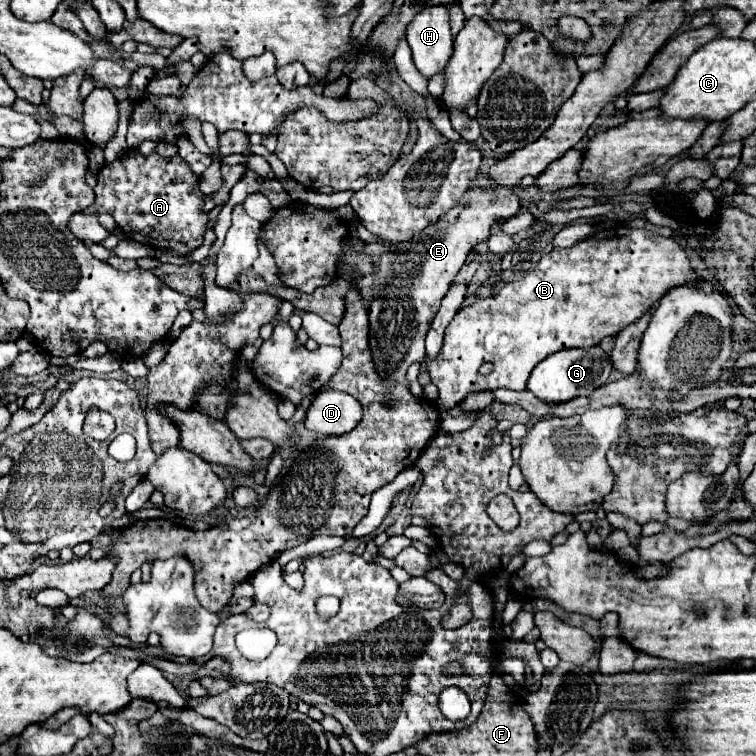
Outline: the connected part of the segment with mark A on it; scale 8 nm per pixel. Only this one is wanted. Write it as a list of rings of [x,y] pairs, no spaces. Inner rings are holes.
[[[131,150],[99,170],[95,202],[85,212],[107,212],[131,240],[187,256],[203,244],[207,218],[201,214],[201,206],[203,192],[199,190],[199,178],[181,156],[165,160],[157,152],[141,156],[137,150]]]

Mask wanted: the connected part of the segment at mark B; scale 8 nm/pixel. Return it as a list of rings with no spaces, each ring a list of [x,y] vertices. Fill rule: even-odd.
[[[617,224],[601,228],[571,248],[553,248],[537,262],[535,270],[505,284],[499,294],[481,298],[471,306],[463,306],[455,314],[455,320],[447,326],[439,356],[435,360],[427,360],[431,380],[439,388],[439,402],[447,410],[457,406],[471,392],[495,388],[525,390],[531,370],[547,356],[565,348],[597,346],[605,336],[617,336],[623,328],[653,310],[657,300],[671,288],[693,284],[697,284],[697,276],[683,248],[673,238],[663,238],[649,230]],[[483,362],[493,362],[493,372],[487,376],[479,372]]]

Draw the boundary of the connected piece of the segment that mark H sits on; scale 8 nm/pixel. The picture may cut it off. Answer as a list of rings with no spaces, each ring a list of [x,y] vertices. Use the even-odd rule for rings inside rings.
[[[445,6],[425,8],[407,26],[405,34],[413,52],[417,70],[429,80],[439,74],[453,52],[453,34],[449,26],[449,12]]]

